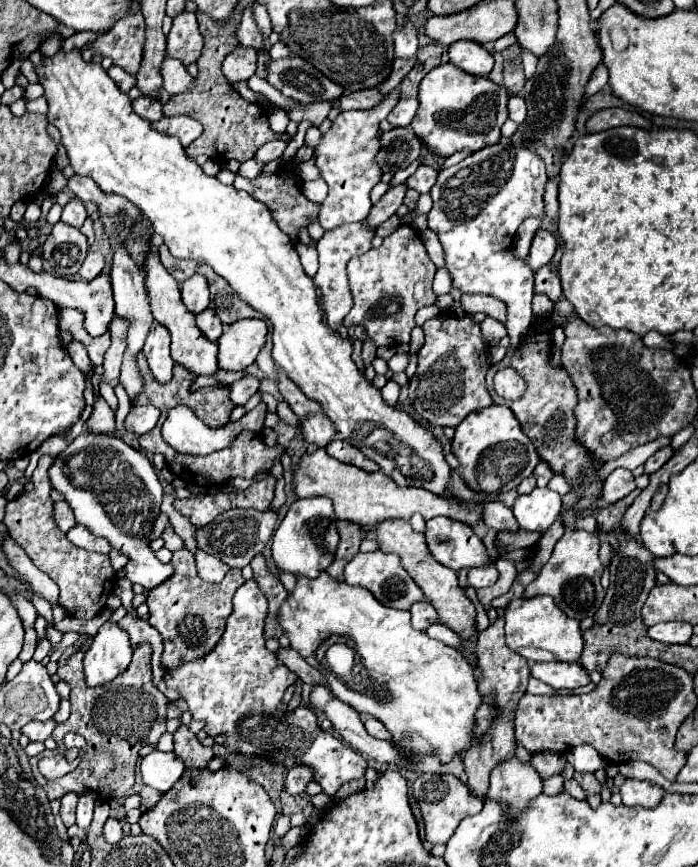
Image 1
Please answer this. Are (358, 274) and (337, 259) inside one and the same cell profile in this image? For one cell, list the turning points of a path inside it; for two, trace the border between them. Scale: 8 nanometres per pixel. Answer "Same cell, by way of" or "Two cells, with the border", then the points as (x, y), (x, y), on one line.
Two cells, with the border (344, 325), (345, 317), (353, 306), (352, 293), (346, 272), (347, 263), (357, 255), (367, 253), (372, 248)

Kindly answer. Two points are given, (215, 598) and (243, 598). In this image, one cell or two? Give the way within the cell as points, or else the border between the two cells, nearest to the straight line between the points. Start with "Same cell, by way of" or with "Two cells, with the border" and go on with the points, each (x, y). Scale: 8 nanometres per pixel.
Two cells, with the border (178, 669), (185, 663), (202, 660), (217, 646), (225, 632), (227, 619), (232, 613), (232, 598), (237, 589), (246, 580)

